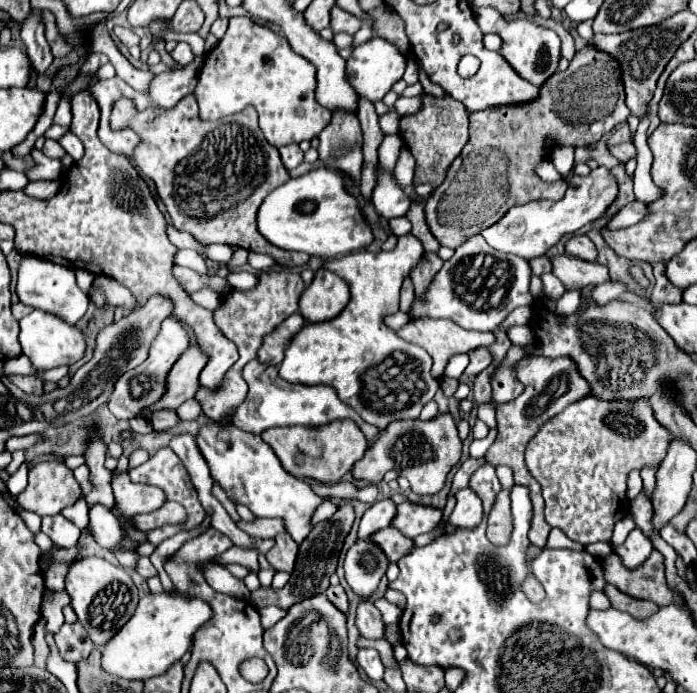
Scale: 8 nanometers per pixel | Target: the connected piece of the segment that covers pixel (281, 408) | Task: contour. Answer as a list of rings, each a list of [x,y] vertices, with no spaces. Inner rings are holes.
[[[252,359],[250,363],[244,365],[242,377],[248,383],[248,397],[236,409],[236,415],[232,419],[232,423],[236,427],[240,427],[242,431],[262,433],[264,429],[278,427],[278,425],[310,425],[310,427],[320,427],[320,425],[332,423],[336,419],[346,419],[348,417],[348,419],[352,419],[364,431],[368,443],[372,443],[376,439],[376,435],[380,433],[378,427],[368,425],[364,419],[360,419],[360,415],[352,407],[344,405],[338,399],[338,395],[336,395],[336,391],[332,387],[326,387],[326,385],[308,387],[308,385],[286,383],[284,379],[278,377],[278,369],[276,367],[264,365],[260,361],[256,361],[256,359]]]

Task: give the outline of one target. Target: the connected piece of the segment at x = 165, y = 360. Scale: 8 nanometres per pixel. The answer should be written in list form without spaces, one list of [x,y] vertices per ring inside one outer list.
[[[172,317],[162,321],[160,333],[156,335],[156,339],[150,345],[148,351],[148,359],[138,365],[132,371],[126,371],[118,381],[116,381],[116,389],[110,397],[108,409],[118,417],[118,419],[132,419],[138,411],[142,411],[144,407],[152,405],[156,399],[160,399],[160,395],[164,393],[164,379],[168,369],[172,367],[172,363],[180,357],[180,353],[188,347],[188,333],[184,329],[184,325],[180,321],[174,321]]]

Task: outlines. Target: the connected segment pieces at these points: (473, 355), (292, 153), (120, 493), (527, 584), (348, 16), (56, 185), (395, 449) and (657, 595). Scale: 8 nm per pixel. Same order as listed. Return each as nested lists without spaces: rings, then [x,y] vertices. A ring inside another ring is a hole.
[[[478,347],[478,349],[472,349],[470,353],[470,363],[466,367],[466,373],[468,375],[478,375],[482,369],[486,369],[492,361],[490,357],[490,351],[486,351],[486,347]]]
[[[284,145],[278,149],[282,155],[282,163],[284,167],[290,171],[294,167],[298,167],[304,161],[304,151],[298,145]]]
[[[128,473],[114,477],[112,489],[114,489],[116,505],[126,517],[132,517],[138,513],[152,513],[166,503],[166,495],[160,487],[132,483],[128,479]]]
[[[529,575],[522,584],[522,590],[532,602],[539,602],[545,597],[542,585],[535,580],[533,575]]]
[[[334,5],[334,9],[332,9],[332,21],[330,21],[330,27],[332,27],[332,31],[334,33],[340,33],[340,31],[344,31],[344,33],[350,33],[350,35],[354,35],[358,29],[360,29],[360,25],[362,25],[362,21],[356,17],[356,15],[352,15],[352,13],[348,13],[348,11],[344,11],[344,9],[340,9],[340,7],[336,7]]]
[[[30,181],[24,189],[26,195],[36,199],[52,199],[60,191],[60,181]]]
[[[440,413],[430,421],[422,421],[422,419],[412,419],[412,421],[392,421],[378,437],[378,441],[366,451],[366,455],[354,463],[352,467],[352,477],[358,481],[366,481],[370,485],[376,485],[382,481],[384,473],[394,469],[398,475],[406,477],[410,481],[410,489],[418,495],[434,495],[444,487],[446,475],[448,471],[458,463],[462,455],[462,441],[458,439],[458,429],[454,423],[452,413]]]
[[[652,551],[644,567],[638,567],[636,571],[624,571],[614,553],[602,561],[602,569],[606,583],[612,583],[634,599],[646,599],[660,607],[676,603],[676,595],[666,587],[664,557],[658,551]]]

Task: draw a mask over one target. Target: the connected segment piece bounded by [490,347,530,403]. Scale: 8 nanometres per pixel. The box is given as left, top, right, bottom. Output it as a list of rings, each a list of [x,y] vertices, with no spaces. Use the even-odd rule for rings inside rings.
[[[510,347],[506,357],[496,365],[496,371],[490,377],[494,401],[508,403],[518,397],[518,391],[522,391],[522,383],[516,379],[516,363],[528,355],[530,353],[524,351],[524,347]]]

